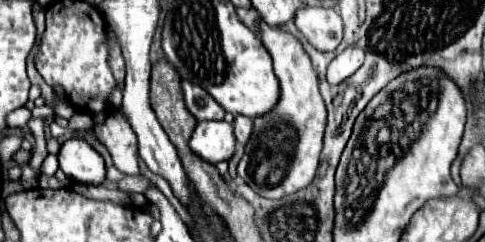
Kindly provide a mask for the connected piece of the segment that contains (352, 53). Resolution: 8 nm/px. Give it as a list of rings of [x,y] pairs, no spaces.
[[[348,46],[342,54],[338,54],[330,66],[328,66],[328,82],[330,84],[340,84],[348,76],[352,76],[364,62],[364,52],[358,46]]]

